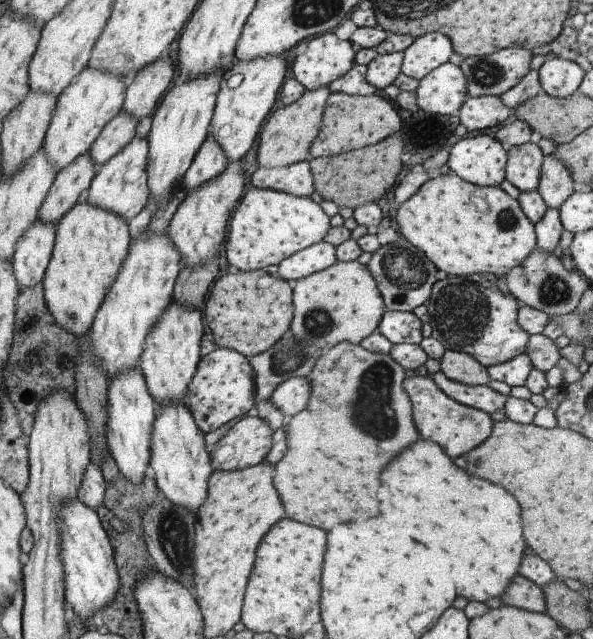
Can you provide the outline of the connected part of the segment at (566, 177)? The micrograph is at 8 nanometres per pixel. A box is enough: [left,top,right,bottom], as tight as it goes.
[538,155,574,210]

